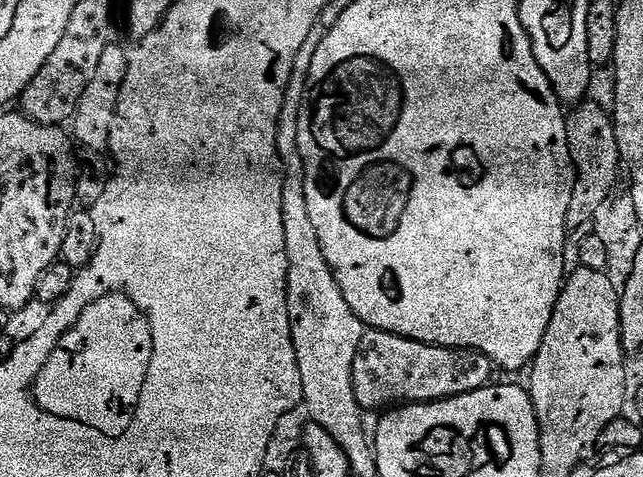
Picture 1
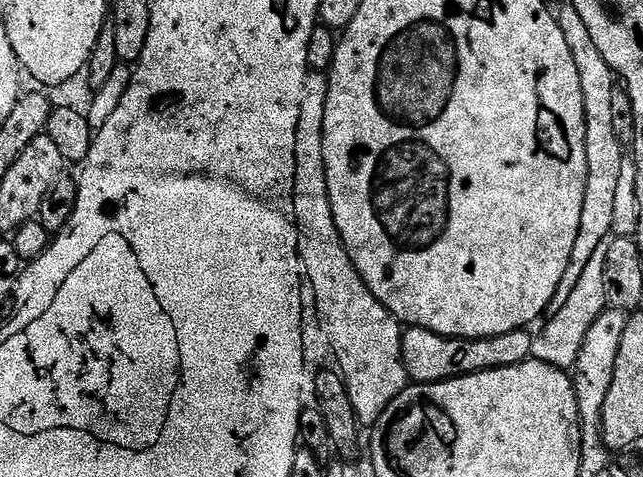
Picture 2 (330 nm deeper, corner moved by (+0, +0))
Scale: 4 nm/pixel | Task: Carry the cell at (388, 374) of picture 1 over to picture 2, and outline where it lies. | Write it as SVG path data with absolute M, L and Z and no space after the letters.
M408 326L400 337L400 349L409 381L436 384L439 380L453 380L455 376L469 376L471 372L521 364L531 357L532 340L533 333L522 328L510 334L498 334L490 340L463 340L457 336L439 336L437 332L425 328Z

